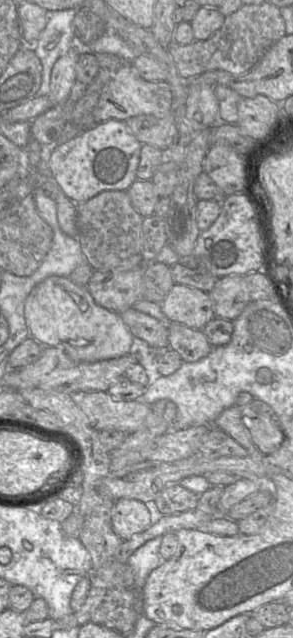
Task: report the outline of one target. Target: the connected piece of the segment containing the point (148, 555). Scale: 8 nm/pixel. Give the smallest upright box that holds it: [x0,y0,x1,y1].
[127,537,162,589]

